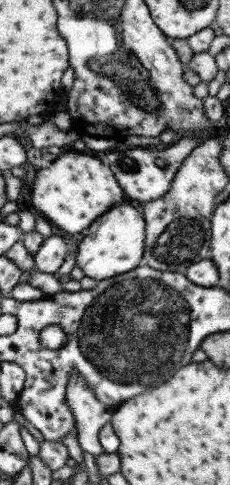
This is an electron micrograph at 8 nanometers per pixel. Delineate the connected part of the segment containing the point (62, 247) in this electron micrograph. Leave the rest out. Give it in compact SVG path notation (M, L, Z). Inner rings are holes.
M54 232L47 238L43 238L32 256L36 270L42 274L54 274L67 256L65 236Z

